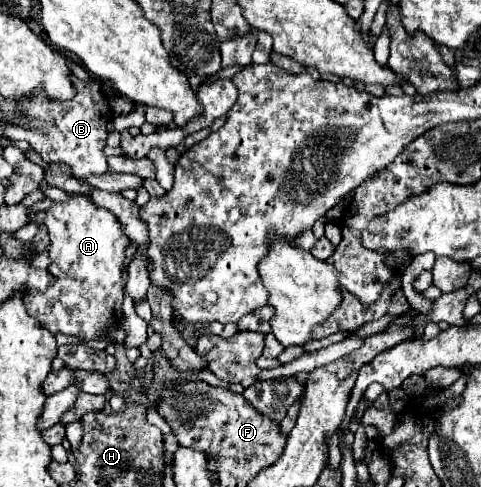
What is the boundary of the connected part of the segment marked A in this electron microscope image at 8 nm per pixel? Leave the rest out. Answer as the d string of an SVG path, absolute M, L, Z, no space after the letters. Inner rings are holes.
M75 194L75 200L57 202L47 210L45 226L51 238L49 272L57 280L47 294L31 290L23 296L27 312L53 334L63 332L81 340L111 340L107 330L121 320L121 304L125 298L125 282L121 278L127 258L125 248L129 244L119 220L109 210L95 208L87 196Z

